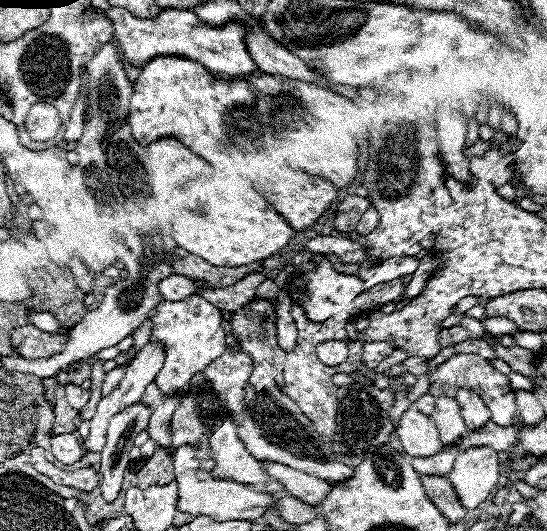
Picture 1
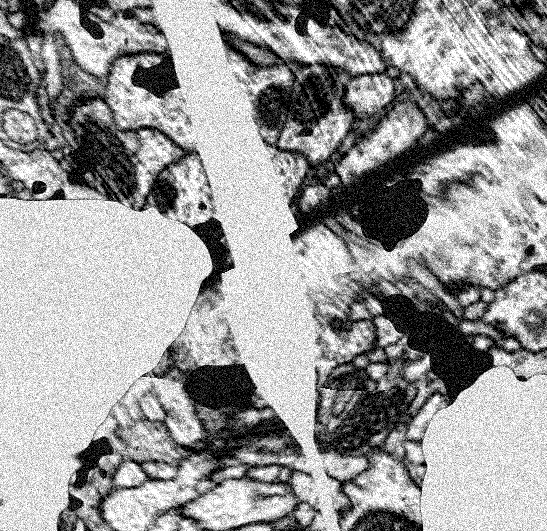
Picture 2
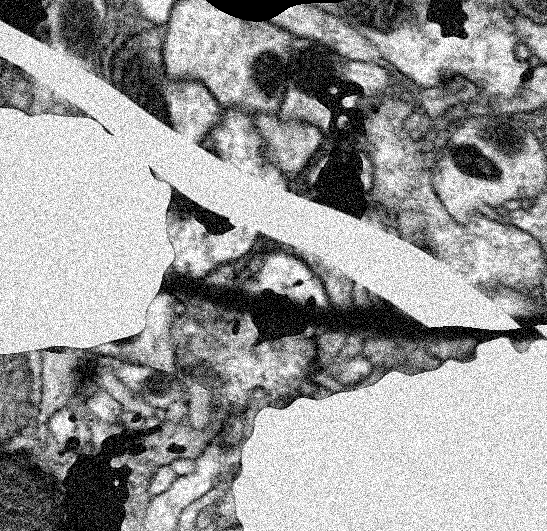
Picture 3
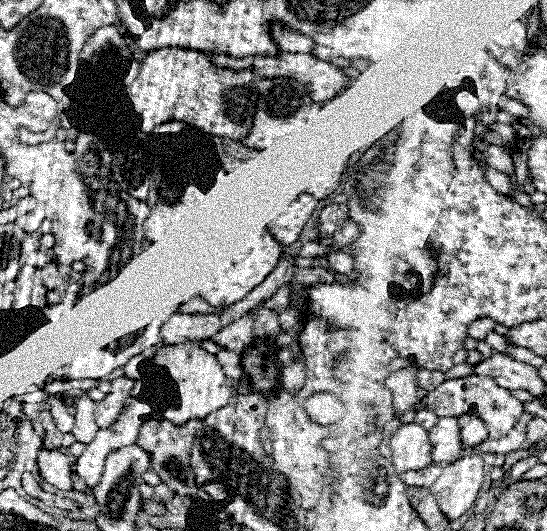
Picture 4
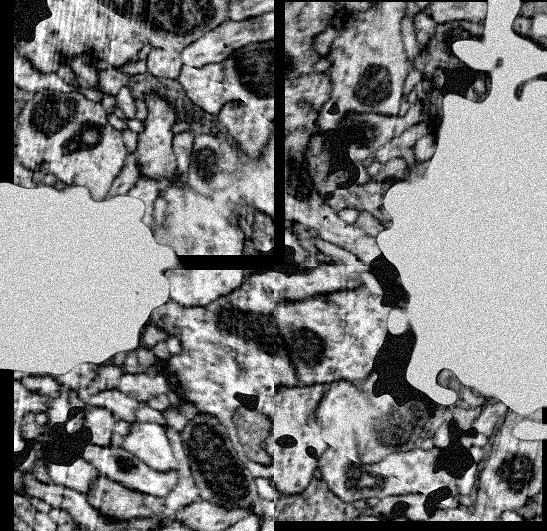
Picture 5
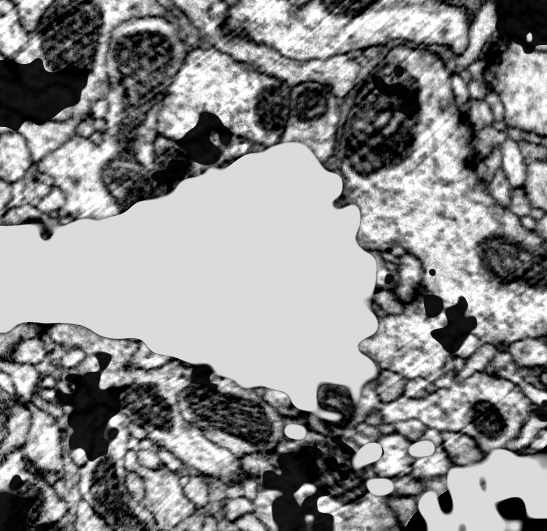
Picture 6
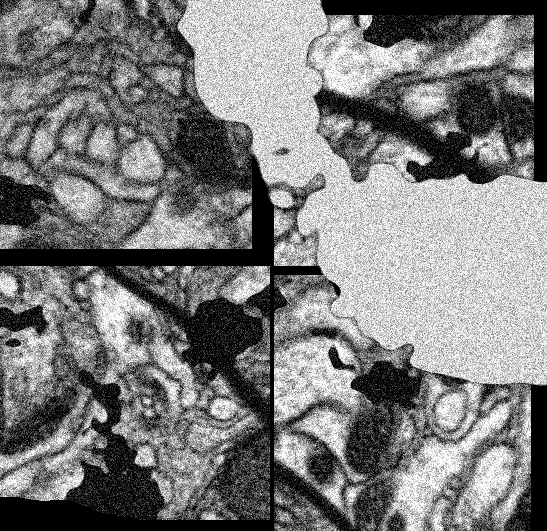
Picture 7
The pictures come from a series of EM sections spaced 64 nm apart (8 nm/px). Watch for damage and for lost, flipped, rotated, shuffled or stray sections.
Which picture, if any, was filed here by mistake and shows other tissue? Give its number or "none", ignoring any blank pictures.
none

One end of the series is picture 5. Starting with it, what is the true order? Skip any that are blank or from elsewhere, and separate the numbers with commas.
5, 3, 2, 7, 1, 4, 6

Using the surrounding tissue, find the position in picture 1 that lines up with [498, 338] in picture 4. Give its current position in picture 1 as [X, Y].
[483, 311]

